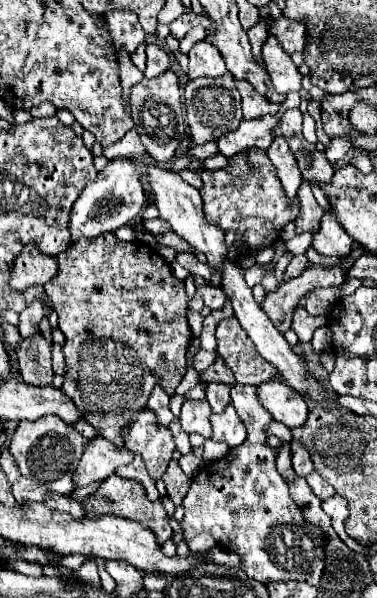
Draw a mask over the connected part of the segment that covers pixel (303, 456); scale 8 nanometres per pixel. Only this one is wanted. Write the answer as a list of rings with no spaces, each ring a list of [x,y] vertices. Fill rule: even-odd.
[[[291,442],[291,456],[293,456],[293,470],[297,472],[297,476],[305,478],[313,472],[313,462],[309,458],[309,452],[299,442]]]

